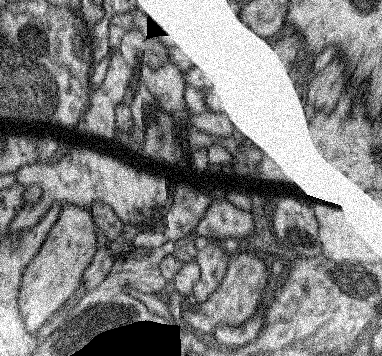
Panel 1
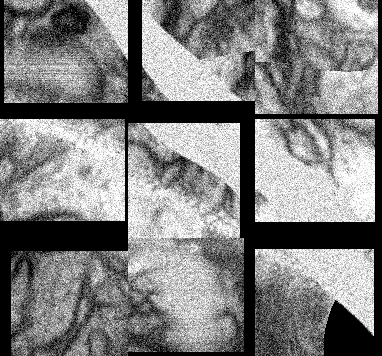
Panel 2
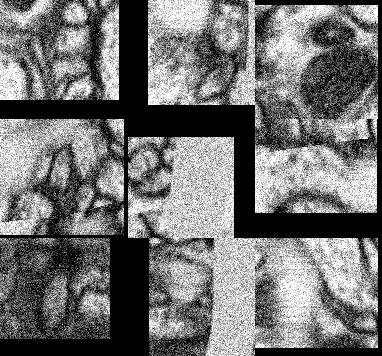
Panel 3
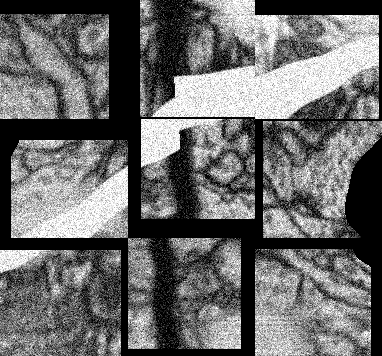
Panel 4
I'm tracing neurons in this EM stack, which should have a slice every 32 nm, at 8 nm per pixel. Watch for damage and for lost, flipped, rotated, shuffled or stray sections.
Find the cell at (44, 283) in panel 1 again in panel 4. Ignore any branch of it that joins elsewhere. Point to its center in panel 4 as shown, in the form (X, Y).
(264, 286)

